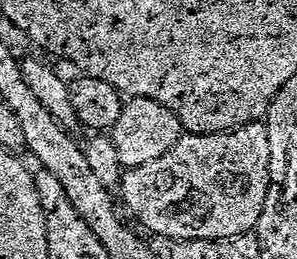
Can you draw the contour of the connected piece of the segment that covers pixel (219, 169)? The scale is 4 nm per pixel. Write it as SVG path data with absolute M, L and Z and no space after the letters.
M266 122L250 123L236 131L227 131L224 135L187 133L176 147L165 153L165 157L145 167L124 170L121 201L131 210L132 217L136 219L134 222L144 232L152 231L153 234L160 235L163 241L239 239L243 235L251 235L258 228L271 188L271 164Z

